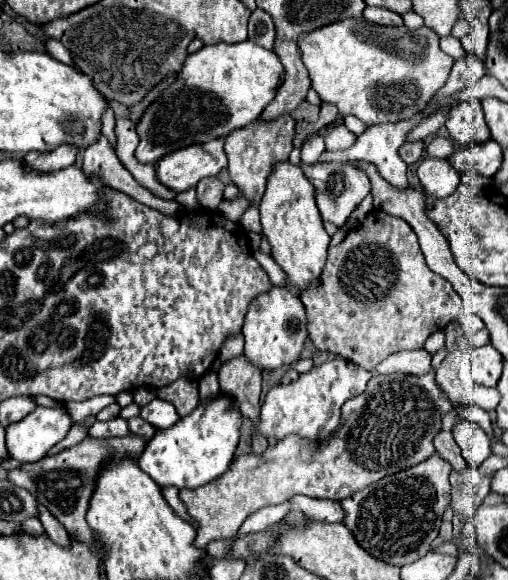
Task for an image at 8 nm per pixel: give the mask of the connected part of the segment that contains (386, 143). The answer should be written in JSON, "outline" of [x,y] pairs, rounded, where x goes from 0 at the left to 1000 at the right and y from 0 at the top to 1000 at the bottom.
{"outline":[[[815,200],[811,207],[791,207],[791,210],[780,210],[780,214],[744,214],[744,217],[728,217],[717,231],[705,234],[701,248],[681,255],[681,262],[634,262],[626,279],[705,279],[705,276],[717,276],[717,279],[728,279],[744,290],[748,303],[772,317],[776,324],[803,324],[803,310],[799,310],[799,283],[791,279],[791,272],[783,269],[783,255],[795,248],[795,238],[799,231],[827,210],[831,203],[827,200]]]}

